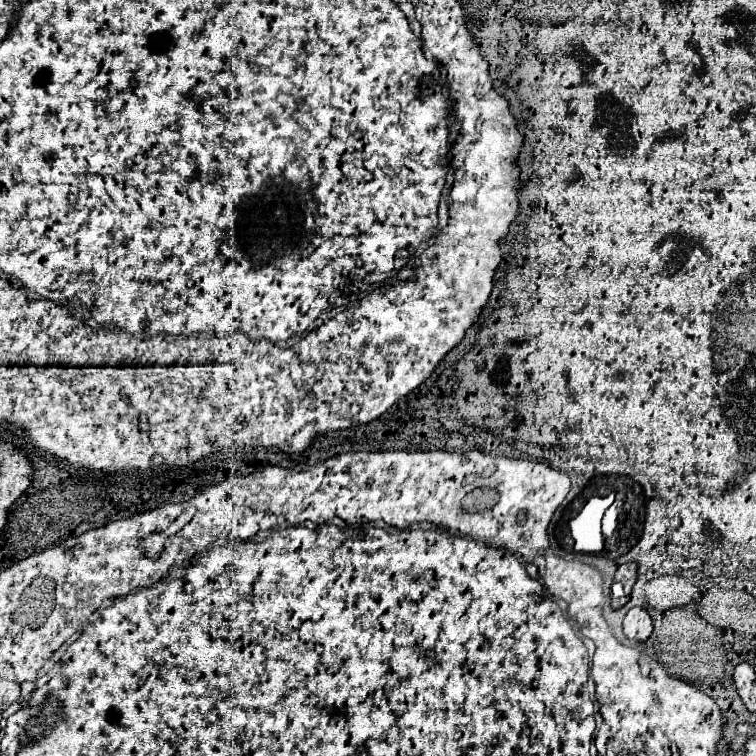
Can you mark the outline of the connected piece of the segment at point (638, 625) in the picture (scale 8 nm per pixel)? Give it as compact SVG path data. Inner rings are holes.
M632 607L624 617L624 635L632 641L646 641L652 633L652 619L642 607Z

